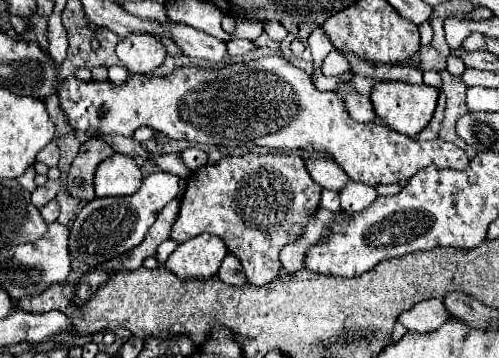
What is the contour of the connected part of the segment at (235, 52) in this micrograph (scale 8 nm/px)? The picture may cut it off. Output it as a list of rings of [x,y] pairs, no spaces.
[[[233,39],[233,41],[227,41],[225,45],[227,45],[227,53],[233,57],[243,57],[255,49],[255,43],[247,39]]]

